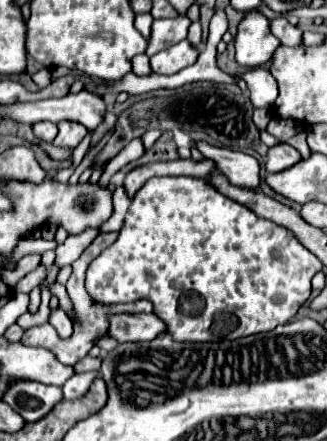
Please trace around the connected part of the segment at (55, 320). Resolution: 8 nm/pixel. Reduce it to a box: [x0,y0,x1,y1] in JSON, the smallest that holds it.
[49,309,73,337]

